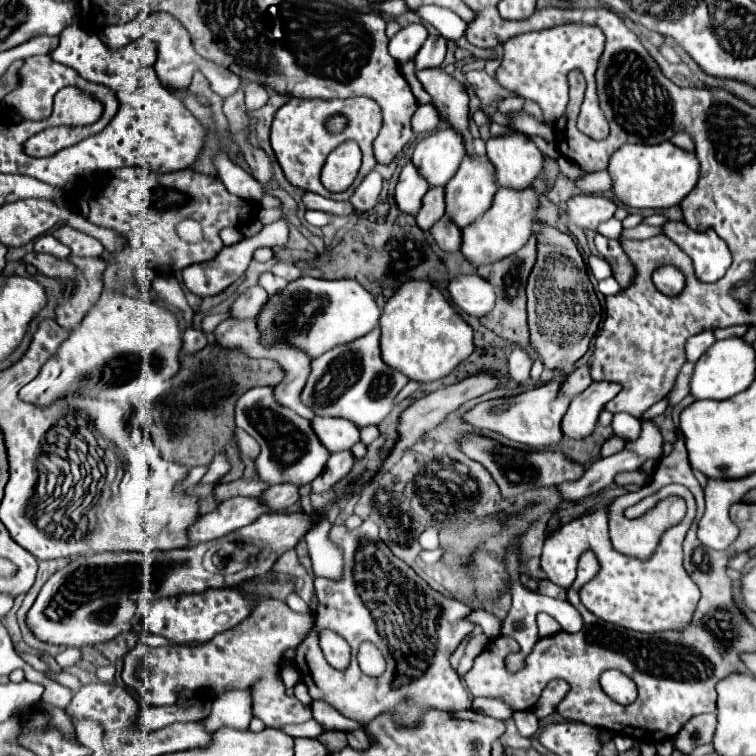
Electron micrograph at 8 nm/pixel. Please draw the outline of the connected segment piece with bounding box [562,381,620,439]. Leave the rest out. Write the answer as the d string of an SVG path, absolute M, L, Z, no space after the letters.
M592 383L586 391L572 399L564 419L562 419L562 433L570 439L584 439L594 431L598 415L612 397L620 393L618 383Z

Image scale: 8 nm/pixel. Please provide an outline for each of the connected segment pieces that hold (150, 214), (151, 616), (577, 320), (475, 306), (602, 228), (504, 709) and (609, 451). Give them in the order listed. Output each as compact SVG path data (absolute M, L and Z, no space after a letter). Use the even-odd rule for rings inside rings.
M124 167L110 175L110 181L100 189L96 199L90 201L88 219L98 225L116 231L126 243L128 251L112 255L112 259L126 267L150 267L158 273L180 271L192 263L204 263L216 257L224 247L218 233L224 227L240 227L254 221L256 205L232 195L220 179L198 171L182 169L170 173L154 173L144 167ZM184 219L194 219L202 225L204 239L198 243L182 241L176 233L176 225Z
M208 589L198 595L180 595L172 599L160 599L152 605L150 613L144 617L148 629L162 635L174 643L188 641L210 641L214 635L232 629L236 623L250 615L250 597L238 589Z
M540 223L536 239L536 263L526 285L530 345L536 349L538 359L546 369L564 371L570 369L588 351L590 339L598 331L602 307L572 237L552 229L546 223Z
M460 275L448 283L454 305L474 317L482 317L494 307L494 291L488 281L478 275Z
M608 219L608 221L604 221L604 223L598 225L598 233L602 233L604 237L618 239L620 231L622 231L622 223L618 219Z
M474 699L472 703L472 709L478 711L478 713L484 713L484 715L490 715L494 719L510 719L512 717L512 709L504 703L500 703L498 699Z
M610 437L604 445L602 445L602 451L600 451L600 457L610 457L610 455L616 455L616 453L620 453L622 451L622 447L624 447L626 443L622 441L622 439L614 439L614 437Z

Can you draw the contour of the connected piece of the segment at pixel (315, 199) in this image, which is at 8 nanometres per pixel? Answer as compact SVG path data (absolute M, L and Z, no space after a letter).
M306 191L304 193L304 201L302 201L304 205L306 205L306 209L318 209L318 211L326 211L326 213L330 213L332 211L332 207L330 207L330 201L328 199L324 199L322 195L318 195L318 193L310 193L310 191Z

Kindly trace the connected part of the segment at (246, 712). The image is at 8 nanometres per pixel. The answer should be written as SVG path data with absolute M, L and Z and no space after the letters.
M242 689L216 697L210 717L200 719L198 723L202 723L204 729L210 733L220 729L222 725L246 729L250 719L252 719L252 693L248 689Z

